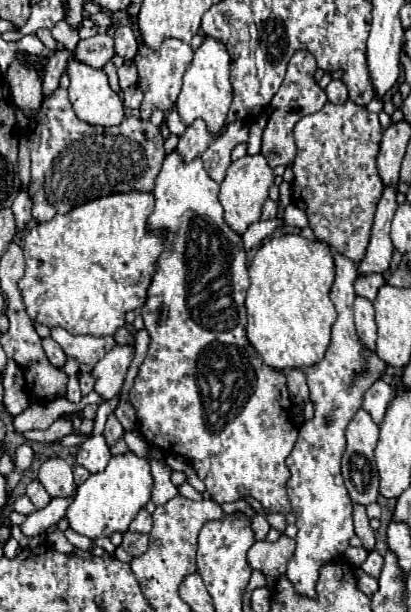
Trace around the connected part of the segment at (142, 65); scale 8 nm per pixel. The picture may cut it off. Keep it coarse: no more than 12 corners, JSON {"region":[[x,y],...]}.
{"region":[[165,39],[139,47],[133,63],[145,95],[143,121],[175,107],[193,49]]}

